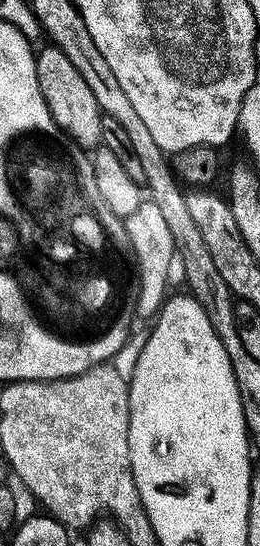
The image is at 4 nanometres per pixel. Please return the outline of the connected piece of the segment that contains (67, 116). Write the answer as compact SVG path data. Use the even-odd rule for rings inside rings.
M47 45L37 52L40 89L44 100L56 121L59 132L71 139L70 143L85 149L98 149L103 146L102 119L103 113L92 94L92 85L68 61L68 57L59 47Z

